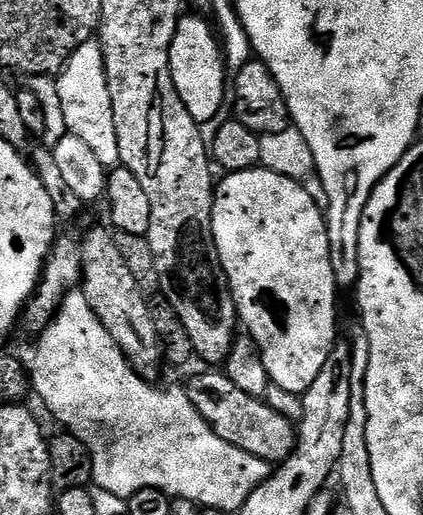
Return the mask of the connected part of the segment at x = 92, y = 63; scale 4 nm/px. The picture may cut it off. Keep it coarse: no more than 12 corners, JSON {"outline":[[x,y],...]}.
{"outline":[[100,40],[56,78],[32,78],[46,107],[61,100],[70,134],[106,167],[121,165]]}

